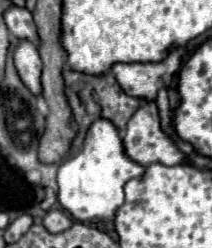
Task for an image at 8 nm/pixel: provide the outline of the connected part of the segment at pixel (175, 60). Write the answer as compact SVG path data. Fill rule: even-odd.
M178 46L162 62L116 62L110 72L126 94L142 100L154 100L156 92L172 82L182 54L184 48Z

